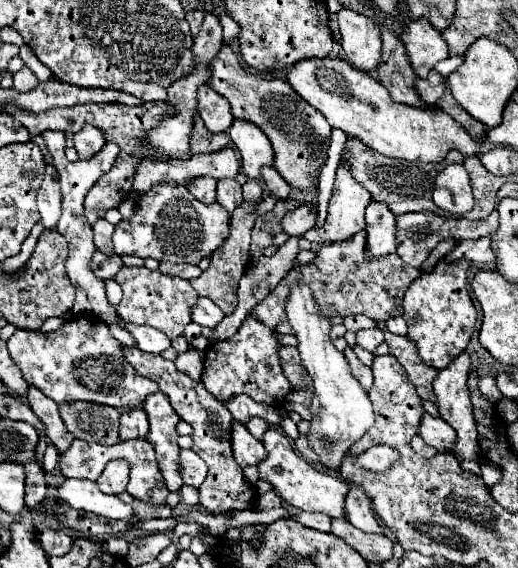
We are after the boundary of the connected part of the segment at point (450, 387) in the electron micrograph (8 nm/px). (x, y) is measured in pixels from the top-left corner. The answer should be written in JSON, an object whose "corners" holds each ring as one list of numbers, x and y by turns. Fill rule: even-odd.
{"corners":[[462,351,454,363,450,363,446,369,438,373,434,379,434,393,438,397,438,411,440,417,450,423,456,433,458,433,458,443,454,445,454,455,460,459,480,459,480,445,478,445,478,431,476,431,476,421,474,421,474,409,470,405,470,391,466,389,466,377,472,371,472,361,468,351]]}

